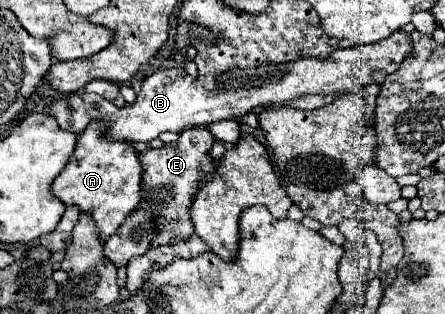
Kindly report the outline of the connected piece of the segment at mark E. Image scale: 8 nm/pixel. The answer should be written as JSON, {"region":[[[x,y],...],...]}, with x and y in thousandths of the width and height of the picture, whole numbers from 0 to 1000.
{"region":[[[438,404],[438,411],[416,411],[402,424],[402,449],[389,462],[371,462],[362,475],[335,475],[317,487],[317,519],[321,519],[321,576],[339,602],[366,602],[384,596],[384,615],[375,608],[362,640],[366,666],[353,685],[353,748],[339,768],[339,787],[348,780],[371,780],[393,768],[398,755],[429,755],[434,748],[434,710],[425,691],[425,653],[443,602],[443,576],[461,570],[465,551],[483,532],[483,513],[465,494],[474,481],[474,462],[483,449],[483,430],[465,417],[461,404]]]}

